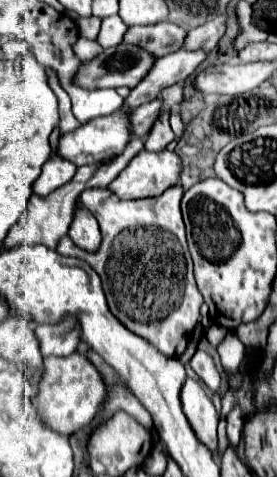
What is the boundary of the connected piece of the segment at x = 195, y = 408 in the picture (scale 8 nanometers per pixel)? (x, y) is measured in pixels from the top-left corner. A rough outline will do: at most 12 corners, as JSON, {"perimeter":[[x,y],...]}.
{"perimeter":[[187,378],[183,412],[193,432],[217,454],[219,414]]}

